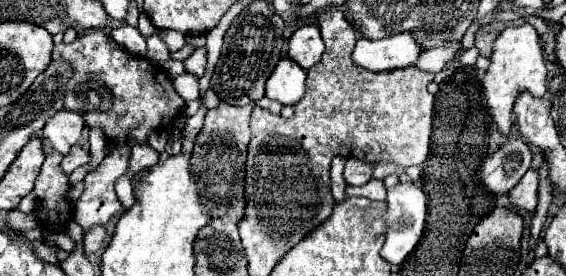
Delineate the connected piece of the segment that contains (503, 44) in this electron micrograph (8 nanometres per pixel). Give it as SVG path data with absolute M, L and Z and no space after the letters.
M523 23L519 27L507 27L497 37L491 53L491 65L483 79L485 103L501 133L507 133L511 129L513 101L525 89L531 91L535 97L543 97L547 93L547 61L539 43L539 33L529 23Z

